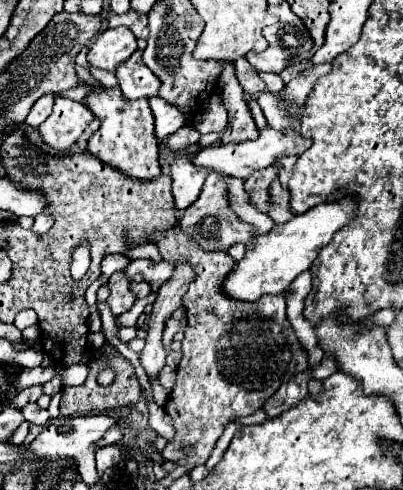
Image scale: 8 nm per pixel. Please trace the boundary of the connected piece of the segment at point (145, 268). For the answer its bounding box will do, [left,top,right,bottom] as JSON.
[125,259,172,291]

